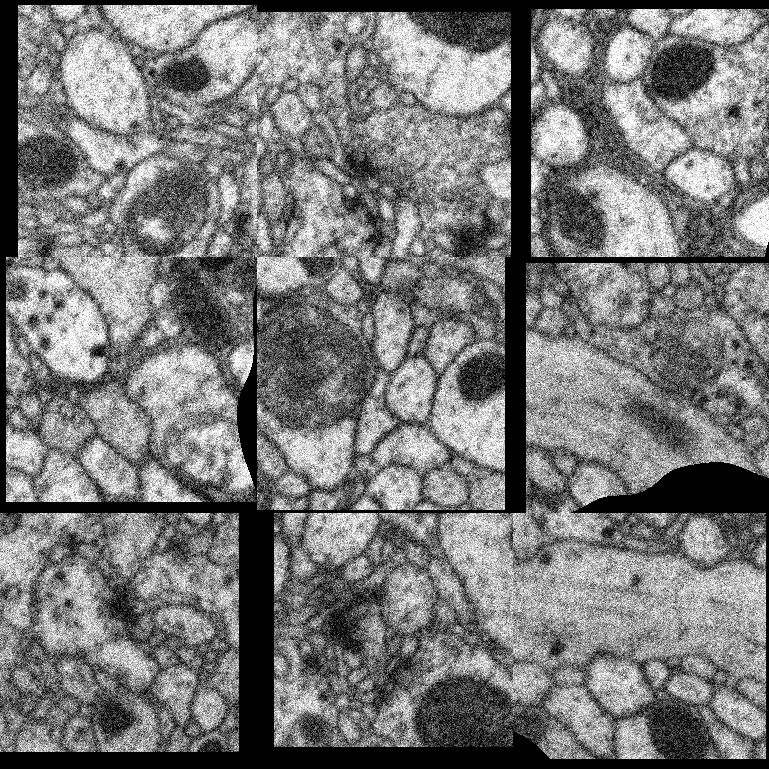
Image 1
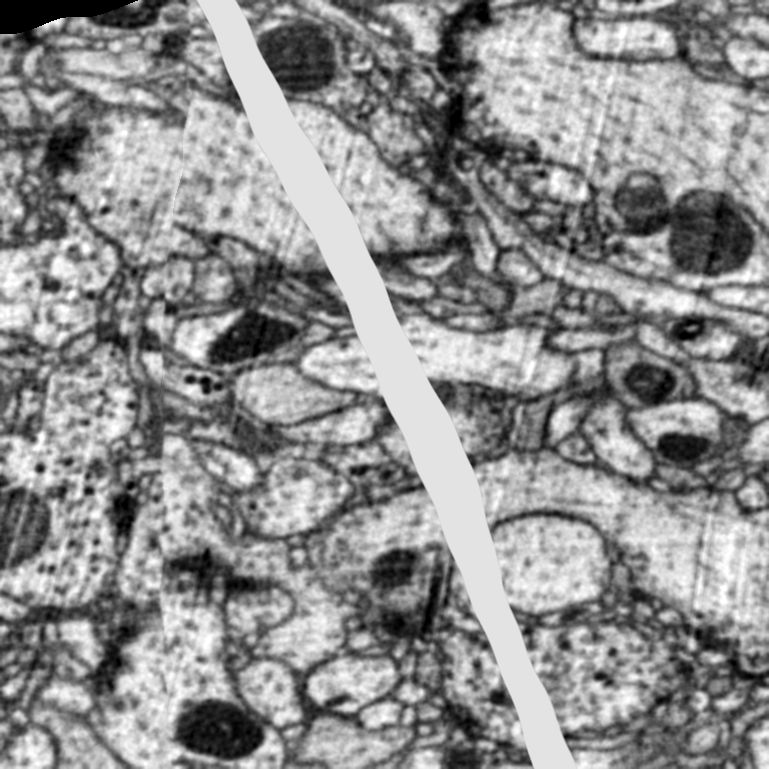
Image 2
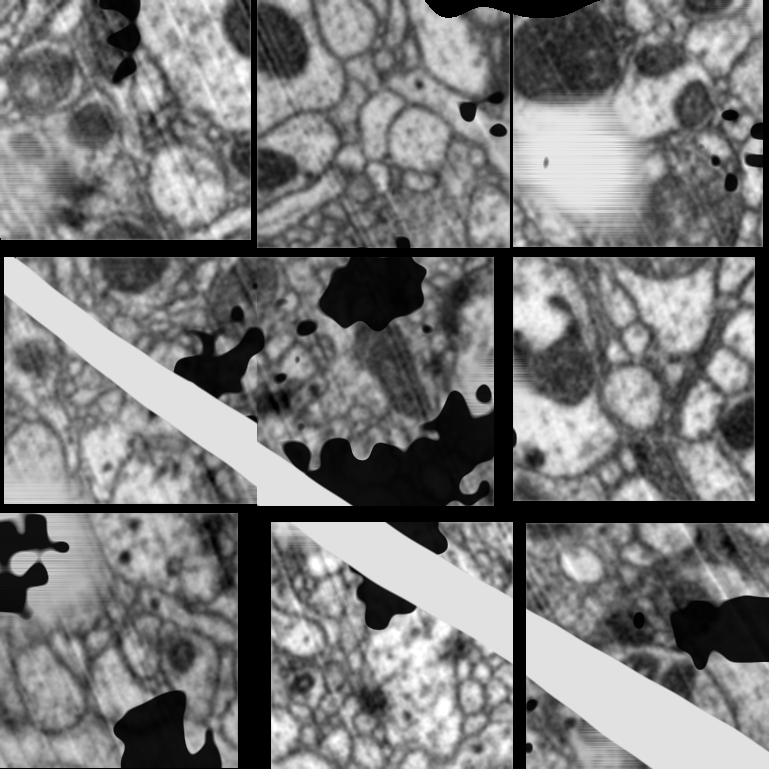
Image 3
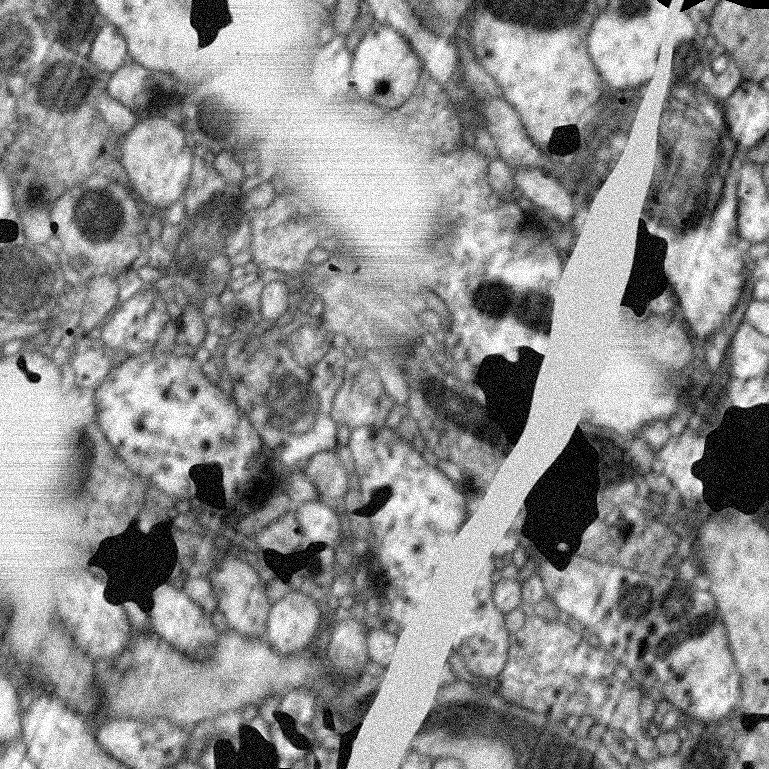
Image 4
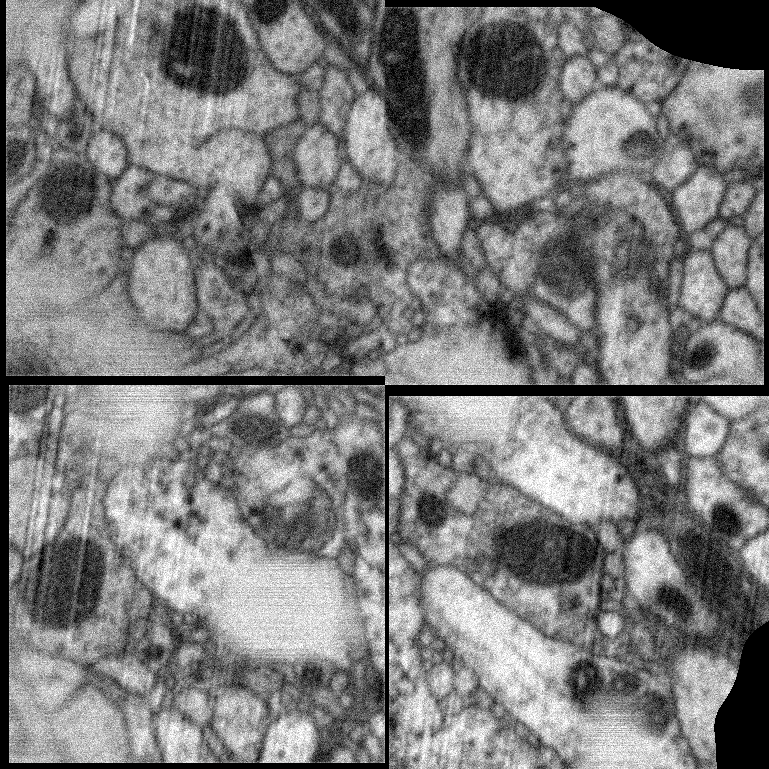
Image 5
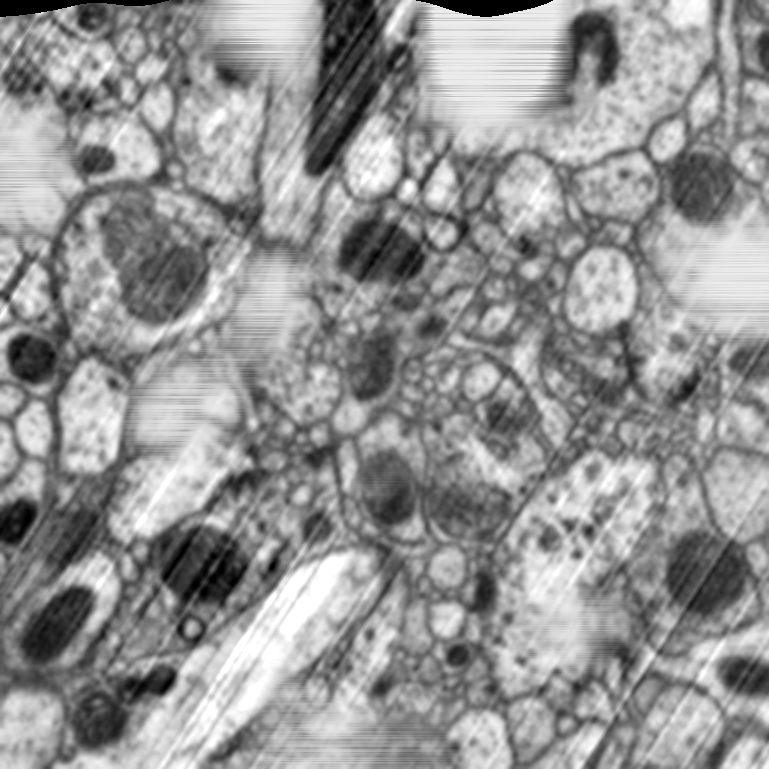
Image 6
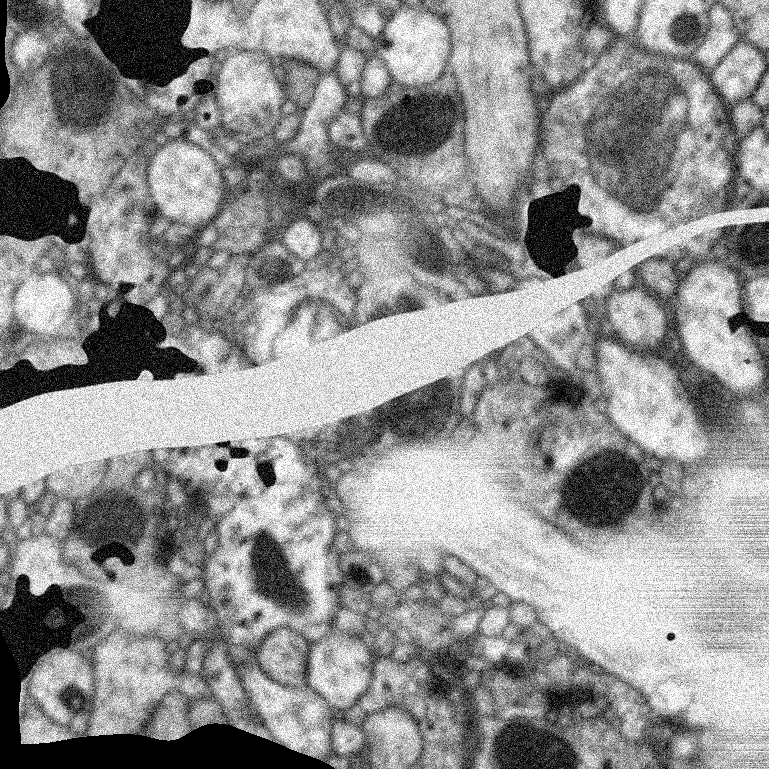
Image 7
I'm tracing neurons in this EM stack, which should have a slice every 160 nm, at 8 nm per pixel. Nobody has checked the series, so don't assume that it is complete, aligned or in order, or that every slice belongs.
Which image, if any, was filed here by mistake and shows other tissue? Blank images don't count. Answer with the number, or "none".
2

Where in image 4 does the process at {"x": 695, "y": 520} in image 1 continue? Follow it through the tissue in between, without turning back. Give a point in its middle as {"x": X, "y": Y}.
{"x": 294, "y": 623}

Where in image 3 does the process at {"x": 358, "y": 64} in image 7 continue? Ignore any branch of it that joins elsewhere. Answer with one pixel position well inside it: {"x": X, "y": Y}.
{"x": 399, "y": 23}

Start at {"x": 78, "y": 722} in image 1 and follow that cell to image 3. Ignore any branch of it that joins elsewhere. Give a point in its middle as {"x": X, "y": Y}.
{"x": 144, "y": 658}

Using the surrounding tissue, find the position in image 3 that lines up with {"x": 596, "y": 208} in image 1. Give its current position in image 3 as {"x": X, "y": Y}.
{"x": 688, "y": 579}

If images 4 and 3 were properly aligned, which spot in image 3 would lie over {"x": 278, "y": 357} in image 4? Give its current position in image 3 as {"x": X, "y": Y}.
{"x": 294, "y": 416}

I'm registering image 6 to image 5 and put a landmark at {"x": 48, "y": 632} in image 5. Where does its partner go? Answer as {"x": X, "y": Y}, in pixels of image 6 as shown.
{"x": 726, "y": 614}

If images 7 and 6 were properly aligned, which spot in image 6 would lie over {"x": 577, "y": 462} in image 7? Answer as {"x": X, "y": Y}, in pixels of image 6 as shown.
{"x": 232, "y": 545}

